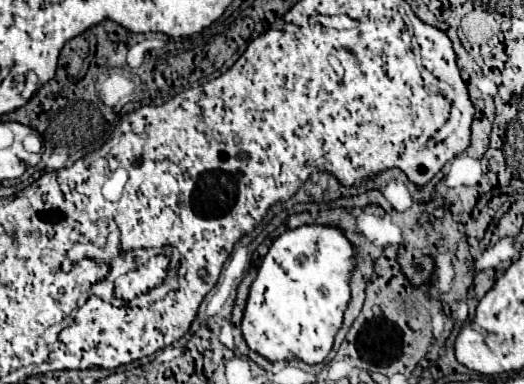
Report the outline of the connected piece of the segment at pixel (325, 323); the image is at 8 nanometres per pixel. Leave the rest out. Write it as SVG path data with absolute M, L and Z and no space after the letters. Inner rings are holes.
M301 226L281 234L269 248L259 274L249 290L245 316L241 322L243 338L249 348L263 354L269 360L301 358L307 364L323 362L333 348L333 338L343 322L343 312L351 298L349 278L355 266L355 248L335 226Z

